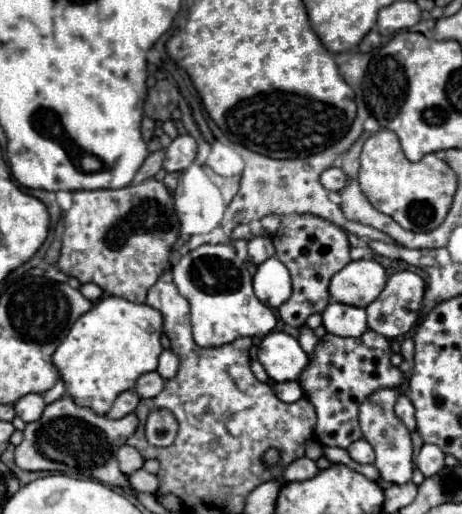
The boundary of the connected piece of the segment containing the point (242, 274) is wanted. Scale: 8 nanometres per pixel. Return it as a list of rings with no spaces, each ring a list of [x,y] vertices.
[[[201,245],[171,269],[179,293],[191,305],[193,339],[199,347],[221,347],[241,337],[269,335],[277,325],[273,309],[263,305],[251,285],[251,273],[231,245]]]

